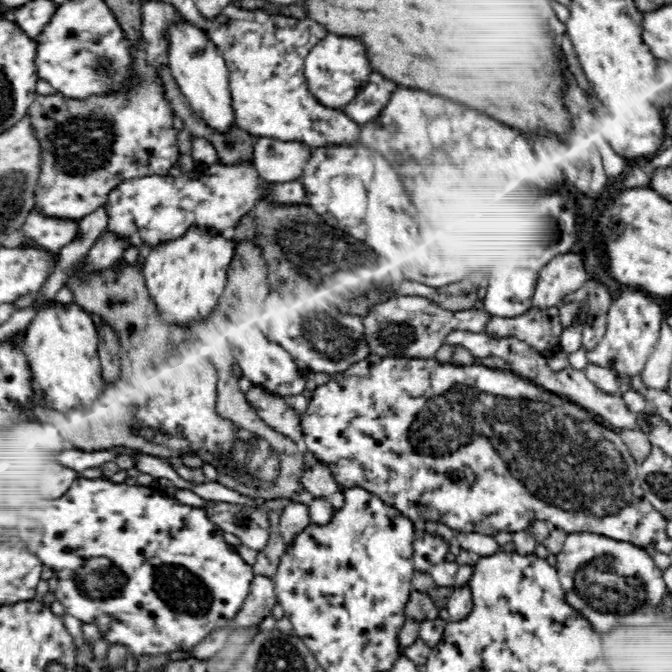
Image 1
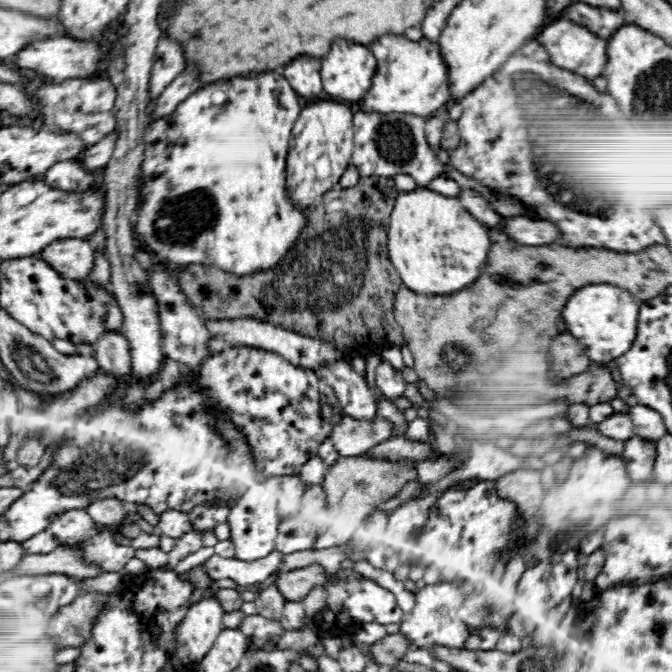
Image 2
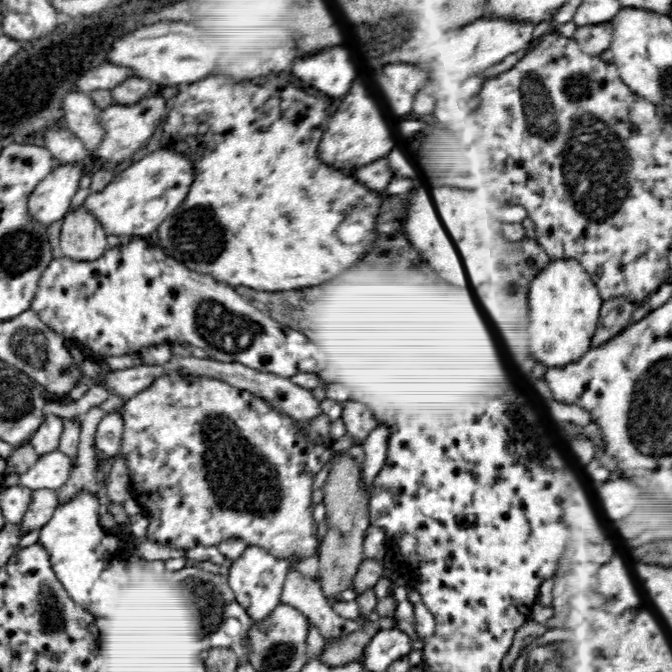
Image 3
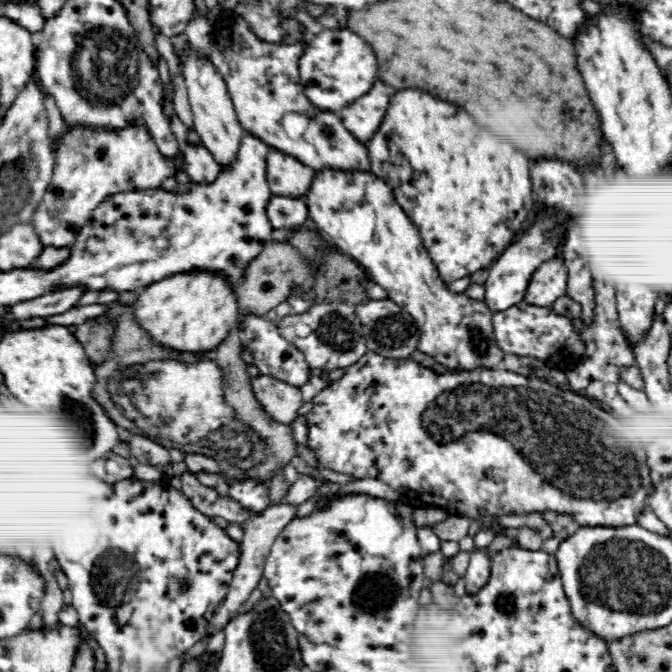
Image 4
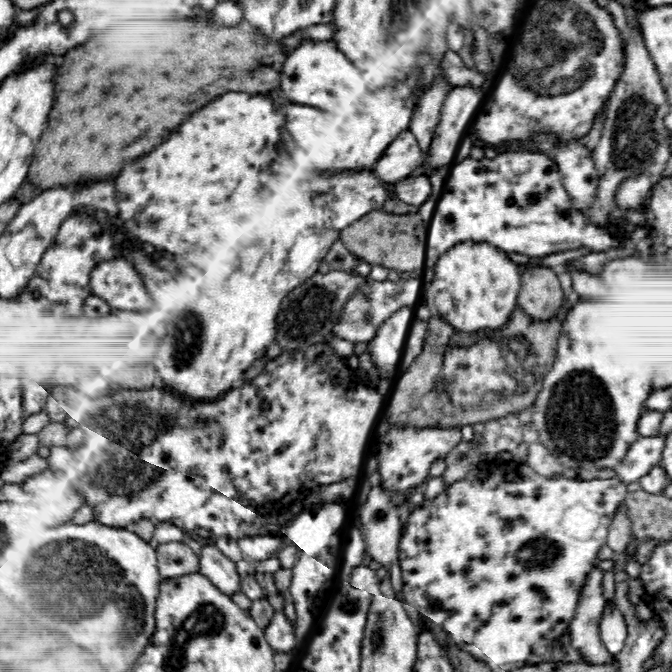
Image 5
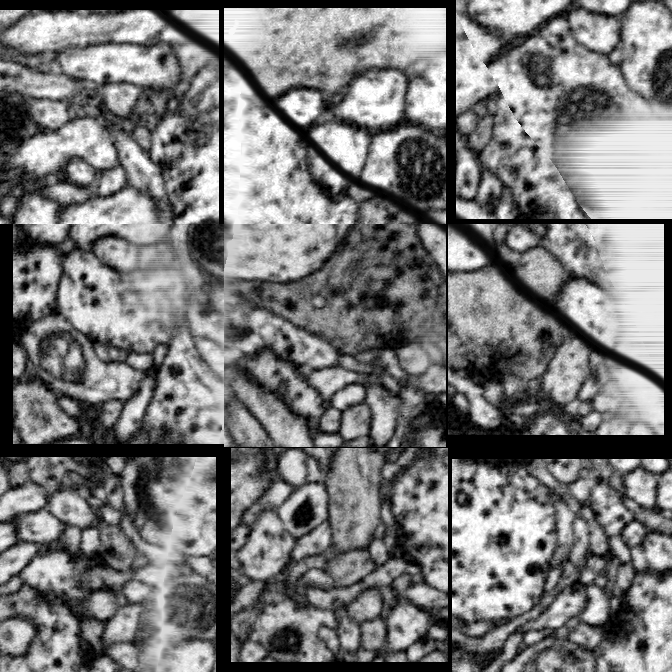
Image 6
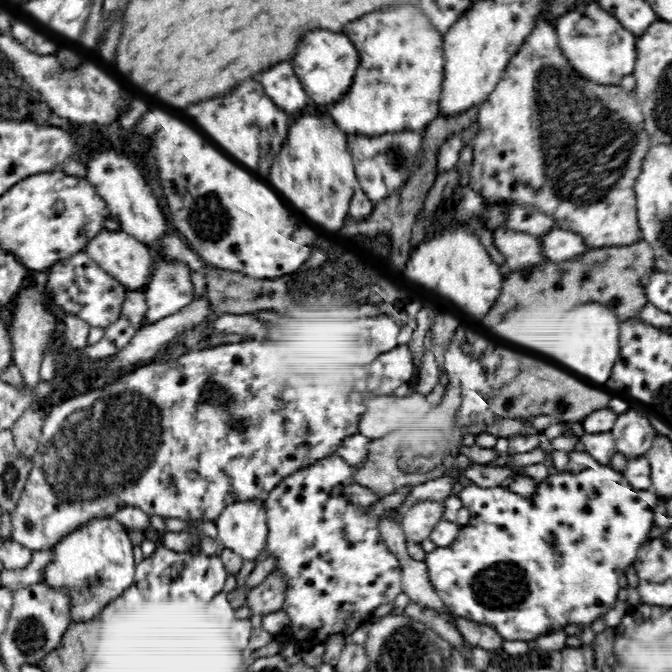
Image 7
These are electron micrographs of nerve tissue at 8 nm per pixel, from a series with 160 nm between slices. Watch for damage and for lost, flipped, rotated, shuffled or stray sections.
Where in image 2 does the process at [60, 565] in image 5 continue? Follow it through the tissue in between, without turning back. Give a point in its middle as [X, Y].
[99, 547]

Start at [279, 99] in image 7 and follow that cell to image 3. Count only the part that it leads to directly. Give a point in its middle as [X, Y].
[336, 72]

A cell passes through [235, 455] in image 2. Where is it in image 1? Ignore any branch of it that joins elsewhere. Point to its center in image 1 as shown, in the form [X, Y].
[427, 549]

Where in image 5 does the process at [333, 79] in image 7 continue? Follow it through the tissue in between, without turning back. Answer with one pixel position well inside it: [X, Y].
[316, 76]

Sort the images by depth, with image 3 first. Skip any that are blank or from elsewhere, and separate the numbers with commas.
3, 6, 2, 7, 1, 4, 5

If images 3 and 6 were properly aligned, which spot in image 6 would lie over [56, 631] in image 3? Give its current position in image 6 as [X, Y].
[50, 656]

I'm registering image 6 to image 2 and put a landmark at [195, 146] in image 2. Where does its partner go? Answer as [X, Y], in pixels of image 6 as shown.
[202, 177]

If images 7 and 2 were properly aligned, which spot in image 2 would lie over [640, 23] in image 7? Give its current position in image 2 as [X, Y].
[615, 31]

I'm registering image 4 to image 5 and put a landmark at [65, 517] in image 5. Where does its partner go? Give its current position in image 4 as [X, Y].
[639, 518]

